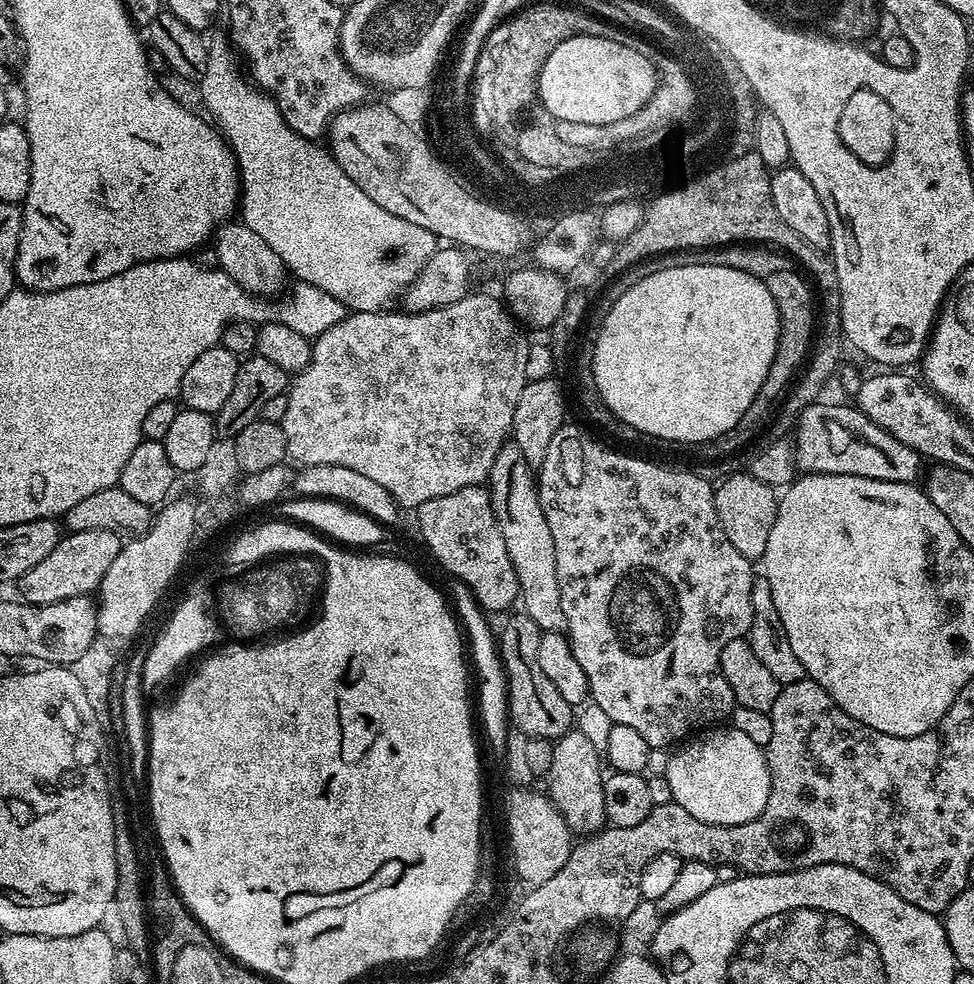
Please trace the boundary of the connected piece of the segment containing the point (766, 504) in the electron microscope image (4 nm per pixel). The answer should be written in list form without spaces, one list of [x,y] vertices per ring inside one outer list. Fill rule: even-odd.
[[[748,470],[726,477],[714,488],[714,510],[718,514],[718,522],[722,522],[722,530],[726,530],[726,538],[730,538],[738,554],[753,562],[764,559],[766,542],[770,539],[770,526],[774,526],[777,503],[777,489],[754,478]]]

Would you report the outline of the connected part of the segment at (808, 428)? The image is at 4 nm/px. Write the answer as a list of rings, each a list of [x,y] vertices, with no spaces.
[[[817,402],[806,410],[802,410],[794,425],[796,466],[801,473],[850,474],[858,478],[874,478],[882,482],[898,482],[899,484],[911,484],[921,479],[922,458],[910,446],[906,446],[906,442],[898,442],[898,438],[894,438],[894,434],[890,434],[886,430],[882,430],[882,426],[870,422],[870,418],[866,418],[866,414],[862,414],[860,409],[851,403],[848,403],[849,405],[824,403]]]

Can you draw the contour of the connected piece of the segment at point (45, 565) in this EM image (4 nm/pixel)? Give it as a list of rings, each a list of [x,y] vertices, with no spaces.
[[[82,530],[61,535],[58,546],[38,562],[18,581],[19,599],[26,604],[49,604],[62,602],[66,598],[88,596],[99,589],[102,578],[110,566],[114,566],[114,558],[118,558],[122,547],[121,533],[115,530]]]

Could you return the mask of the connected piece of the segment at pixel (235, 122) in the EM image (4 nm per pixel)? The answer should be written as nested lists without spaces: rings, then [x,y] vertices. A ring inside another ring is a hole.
[[[225,34],[216,35],[208,44],[208,58],[207,68],[203,72],[198,81],[200,87],[200,98],[205,108],[212,114],[211,119],[217,124],[217,127],[222,131],[224,138],[227,140],[229,147],[233,151],[233,156],[236,157],[237,168],[240,170],[240,203],[238,205],[238,212],[241,223],[247,226],[248,229],[253,230],[258,238],[262,238],[264,242],[282,260],[285,269],[294,277],[299,283],[318,286],[320,290],[325,290],[326,293],[331,294],[334,298],[338,298],[348,309],[352,312],[376,312],[385,309],[395,297],[396,299],[403,293],[404,289],[408,287],[410,282],[417,277],[417,274],[424,268],[426,262],[433,256],[438,247],[438,238],[425,230],[422,226],[417,226],[414,222],[407,222],[404,218],[395,217],[388,210],[383,210],[378,202],[374,202],[372,198],[344,170],[342,166],[338,166],[332,154],[319,143],[308,140],[305,136],[298,134],[295,130],[289,127],[285,119],[282,118],[281,111],[273,102],[272,97],[263,93],[254,84],[250,83],[232,64],[231,58],[228,56],[228,48],[230,49],[229,37]]]

